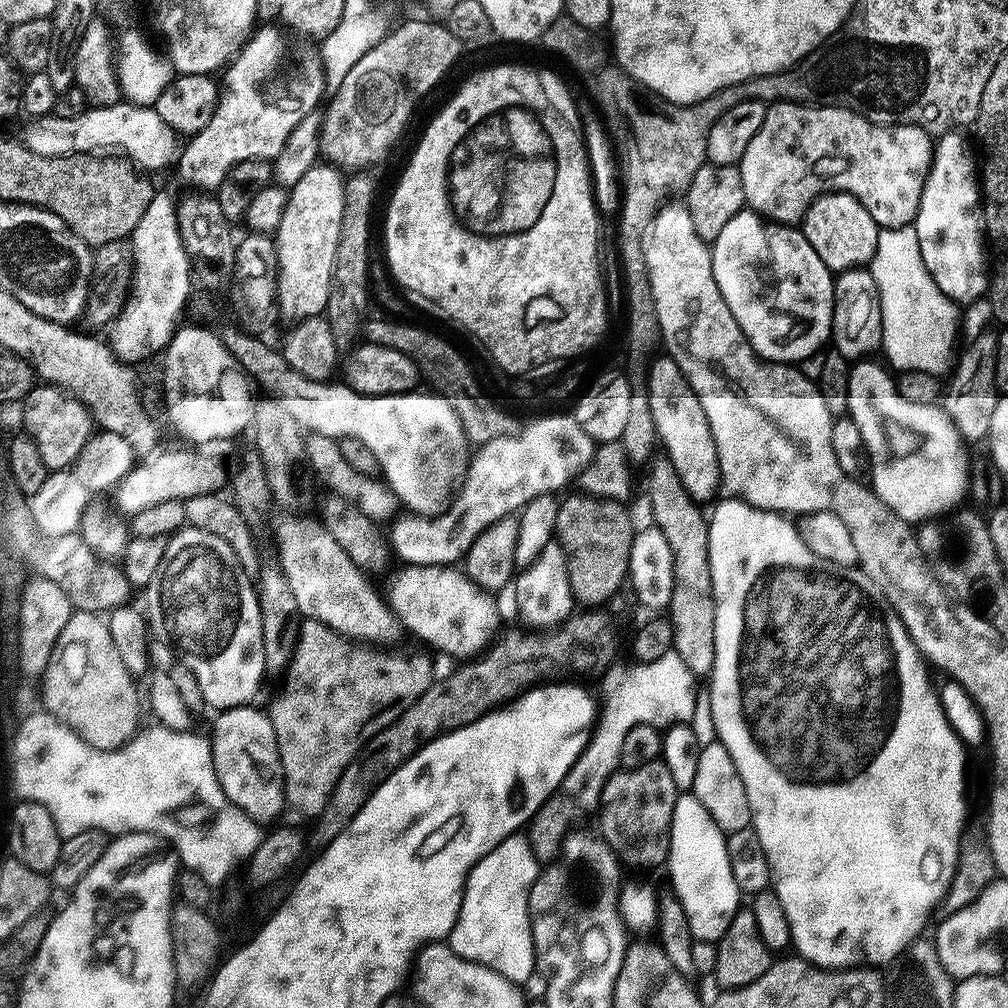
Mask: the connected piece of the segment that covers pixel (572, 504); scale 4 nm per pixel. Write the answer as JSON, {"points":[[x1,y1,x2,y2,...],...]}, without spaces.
{"points":[[575,495,559,501,554,536,565,554,573,601,580,606,604,606,628,580,634,527,621,501]]}

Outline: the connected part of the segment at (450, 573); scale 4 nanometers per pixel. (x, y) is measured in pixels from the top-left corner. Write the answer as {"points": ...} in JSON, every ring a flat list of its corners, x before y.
{"points":[[408,566,392,584,390,607,399,623,448,656,476,658,493,643,500,612,491,595,452,566]]}

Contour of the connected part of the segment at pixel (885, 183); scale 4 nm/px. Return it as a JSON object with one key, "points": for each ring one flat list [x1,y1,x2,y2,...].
{"points":[[770,104,766,110,766,118,762,118,762,130,754,134,750,146,746,146,746,154,742,154,738,165,740,170,740,181,744,191,745,205,757,216,764,217,765,221,778,224,796,226,804,219,808,213,813,200,821,194,829,192,845,192,848,196,853,196,863,208,868,211,870,218,881,229,885,228,907,228,915,221,916,215,920,210,920,199,924,194,924,185,928,183,928,173,932,170,934,161,934,140,925,128,918,124,875,124,868,117,860,115,859,111,852,108,841,108,839,106,813,106,811,104]]}

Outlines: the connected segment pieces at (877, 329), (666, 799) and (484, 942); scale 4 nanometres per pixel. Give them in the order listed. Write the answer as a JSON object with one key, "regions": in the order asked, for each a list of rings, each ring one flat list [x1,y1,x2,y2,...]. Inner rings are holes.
{"regions":[[[853,269,841,272,835,277,834,291,832,294,832,334,831,343,835,351,841,352,849,362,860,362,871,352,881,351,886,340,886,312,882,307,882,297,876,291,876,279,872,277,871,271,863,269]],[[663,759,651,760,637,768,621,767,609,776,604,789,599,792,600,828,599,835,611,846,612,851,620,860,621,865,632,868,656,868,665,863,668,858,668,838,672,831,674,806,678,789,674,782,674,774,668,769]],[[523,835,507,836,490,854,483,856,464,882,460,913,450,933,453,953,463,960,492,968,515,984,527,985,532,972,537,971,532,920,528,916,528,891,537,875,538,861]]]}

